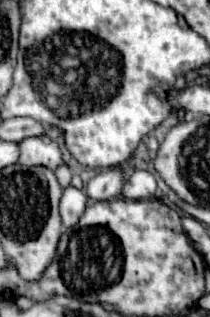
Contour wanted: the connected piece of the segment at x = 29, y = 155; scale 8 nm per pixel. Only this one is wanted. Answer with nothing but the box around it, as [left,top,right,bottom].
[18,136,64,170]

